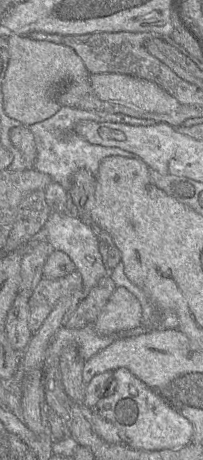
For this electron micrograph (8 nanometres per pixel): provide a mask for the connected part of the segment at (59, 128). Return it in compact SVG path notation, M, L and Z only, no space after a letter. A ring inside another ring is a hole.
M60 106L59 110L47 120L29 125L27 128L34 135L37 148L34 169L49 175L53 181L58 182L66 191L69 190L71 176L79 169L85 169L95 175L101 161L108 156L138 158L135 154L120 148L95 145L84 140L73 131L75 124L81 120L141 126L149 126L157 123L151 119L134 118L121 113L87 111L68 106Z

